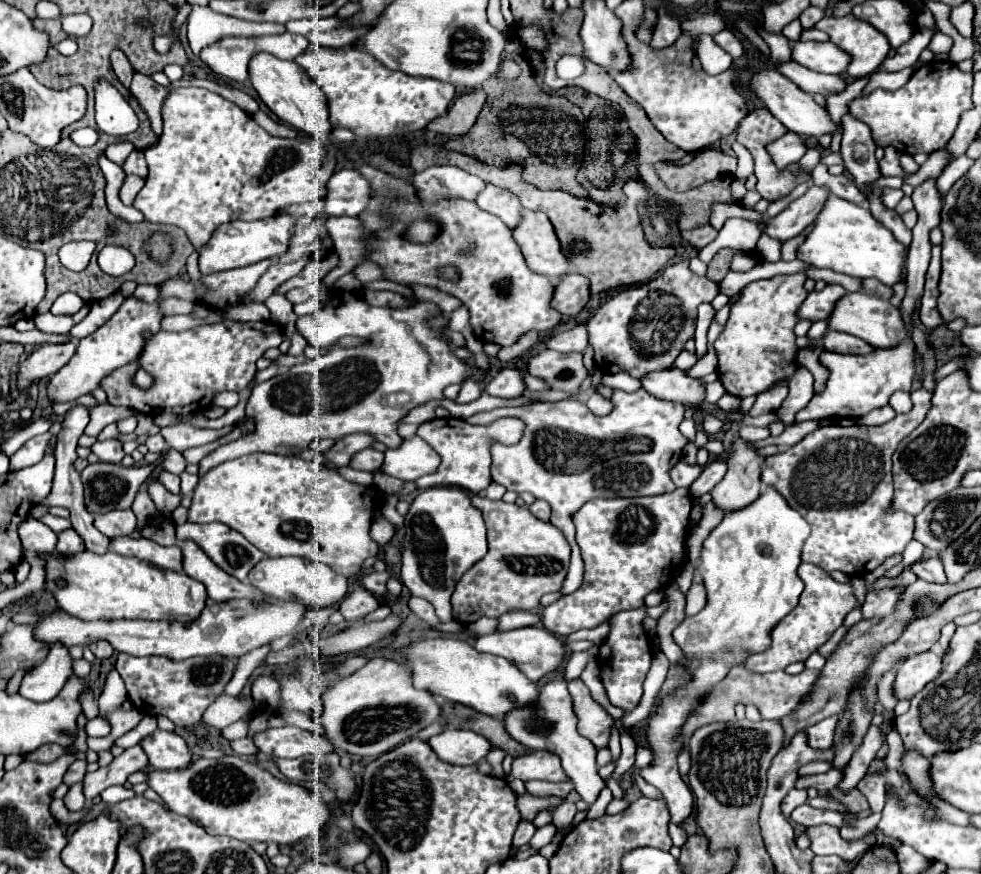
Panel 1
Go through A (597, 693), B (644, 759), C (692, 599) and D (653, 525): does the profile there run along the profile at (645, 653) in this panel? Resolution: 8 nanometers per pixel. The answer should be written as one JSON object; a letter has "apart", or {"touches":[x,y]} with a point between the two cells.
{"A":{"touches":[606,691]},"B":"apart","C":"apart","D":{"touches":[626,610]}}

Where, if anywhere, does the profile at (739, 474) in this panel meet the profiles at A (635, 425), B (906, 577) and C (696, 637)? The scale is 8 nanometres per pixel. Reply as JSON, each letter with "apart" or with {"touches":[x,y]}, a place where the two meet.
{"A":"apart","B":"apart","C":{"touches":[746,505]}}

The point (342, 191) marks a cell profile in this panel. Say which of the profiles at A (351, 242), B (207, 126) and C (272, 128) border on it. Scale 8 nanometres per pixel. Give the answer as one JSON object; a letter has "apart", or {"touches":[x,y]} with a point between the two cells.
{"A":{"touches":[341,216]},"B":{"touches":[326,184]},"C":"apart"}

